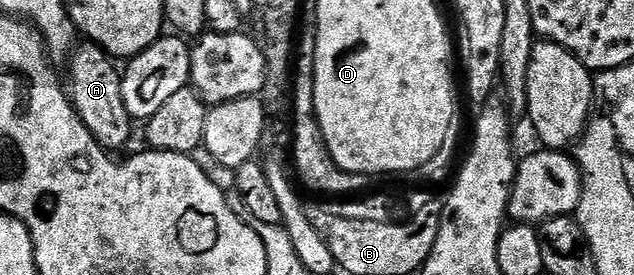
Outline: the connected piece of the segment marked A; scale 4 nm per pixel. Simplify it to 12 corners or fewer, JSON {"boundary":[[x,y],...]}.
{"boundary":[[90,41],[71,59],[71,104],[106,151],[133,120],[112,56]]}

